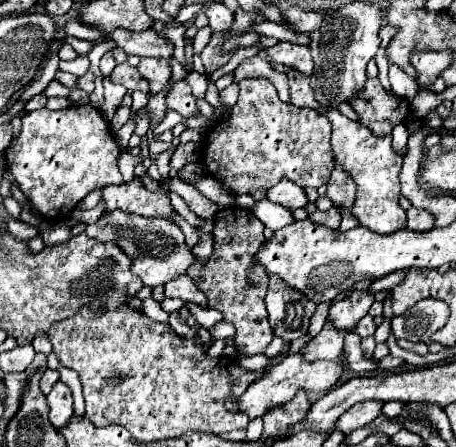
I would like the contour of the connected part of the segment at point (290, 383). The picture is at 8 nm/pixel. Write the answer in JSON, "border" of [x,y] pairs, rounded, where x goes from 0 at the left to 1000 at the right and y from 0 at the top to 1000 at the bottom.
{"border":[[[640,790],[632,794],[627,803],[618,803],[605,821],[592,826],[592,834],[575,848],[566,848],[561,857],[553,857],[535,884],[526,888],[526,902],[522,902],[522,919],[535,919],[544,924],[548,937],[557,933],[570,933],[579,928],[592,911],[601,906],[623,906],[632,902],[654,870],[675,870],[675,875],[693,875],[693,879],[706,879],[715,870],[724,870],[750,839],[750,803],[732,803],[732,808],[667,808],[654,790]]]}

